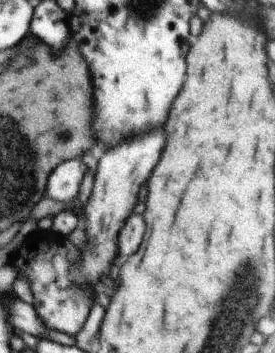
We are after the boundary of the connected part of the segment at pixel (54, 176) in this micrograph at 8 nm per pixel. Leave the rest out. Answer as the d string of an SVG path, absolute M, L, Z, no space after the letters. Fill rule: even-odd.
M74 158L58 164L47 179L45 195L54 201L76 203L82 177L88 167L80 158Z

